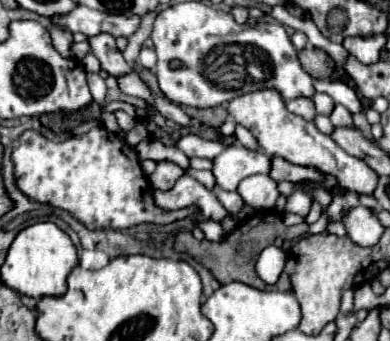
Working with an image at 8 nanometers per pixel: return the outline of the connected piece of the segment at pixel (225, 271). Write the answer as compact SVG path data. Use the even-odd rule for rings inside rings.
M280 219L276 221L276 223L260 223L260 225L256 225L256 227L252 227L250 231L246 231L246 233L242 233L242 231L234 231L232 235L228 235L224 241L220 241L220 243L212 243L212 241L198 241L198 239L194 239L194 247L192 247L192 257L198 261L198 263L202 263L206 269L210 269L212 271L212 275L220 281L220 283L232 283L232 281L240 281L240 283L250 283L252 287L256 287L256 289L268 289L268 285L264 285L260 279L258 279L258 275L254 273L254 261L258 259L258 253L264 249L264 247L268 247L268 245L272 245L274 241L272 241L272 237L284 237L284 239L294 239L294 237L300 237L300 235L306 235L306 231L308 231L308 223L302 223L302 225L294 225L294 227L286 227Z

